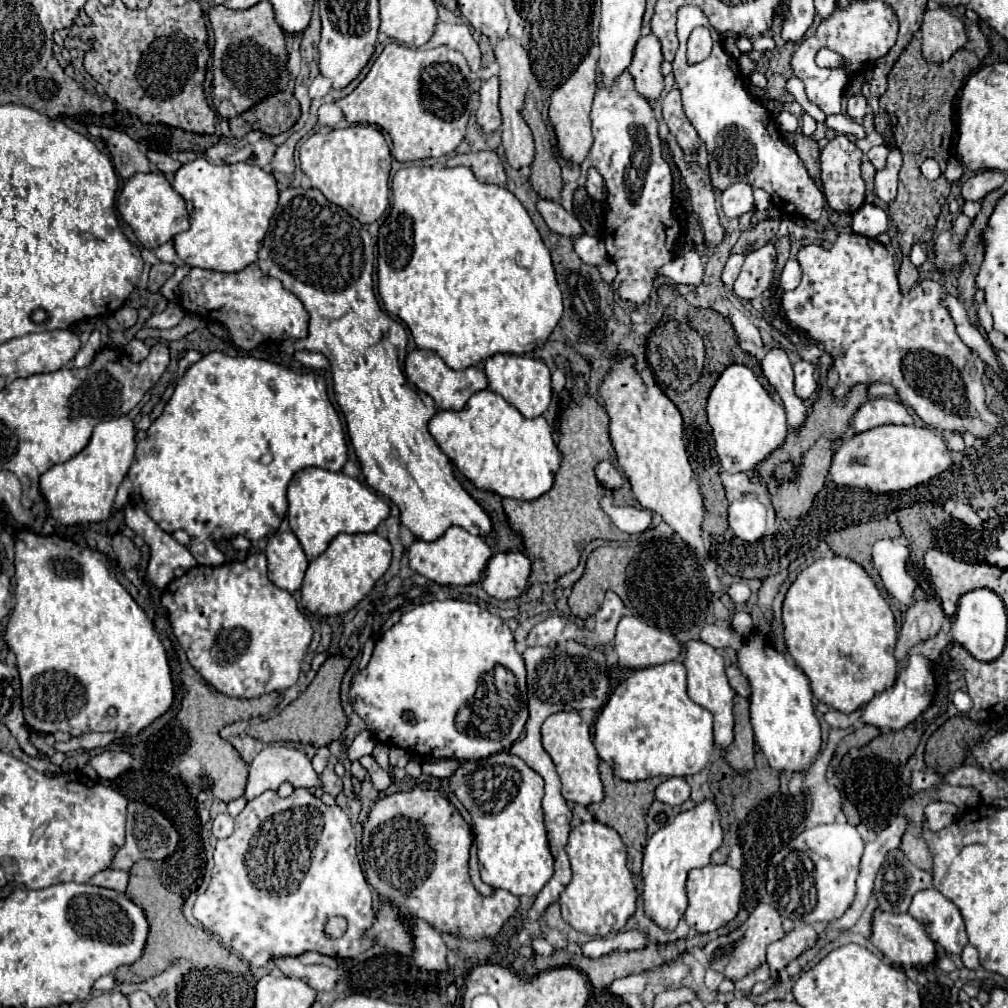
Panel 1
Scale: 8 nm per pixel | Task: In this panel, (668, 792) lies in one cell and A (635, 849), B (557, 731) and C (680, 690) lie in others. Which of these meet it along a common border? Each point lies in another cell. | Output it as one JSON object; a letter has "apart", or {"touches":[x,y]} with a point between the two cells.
{"A":{"touches":[656,788]},"B":"apart","C":{"touches":[675,776]}}

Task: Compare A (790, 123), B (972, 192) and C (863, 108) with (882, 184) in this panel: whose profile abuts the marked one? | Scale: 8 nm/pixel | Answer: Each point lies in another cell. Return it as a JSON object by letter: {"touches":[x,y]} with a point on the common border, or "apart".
{"A":"apart","B":"apart","C":"apart"}

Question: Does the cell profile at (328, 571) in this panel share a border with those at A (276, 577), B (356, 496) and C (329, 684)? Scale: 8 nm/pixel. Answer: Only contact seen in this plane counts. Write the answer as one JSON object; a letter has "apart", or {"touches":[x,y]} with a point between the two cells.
{"A":{"touches":[304,574]},"B":{"touches":[336,535]},"C":"apart"}

